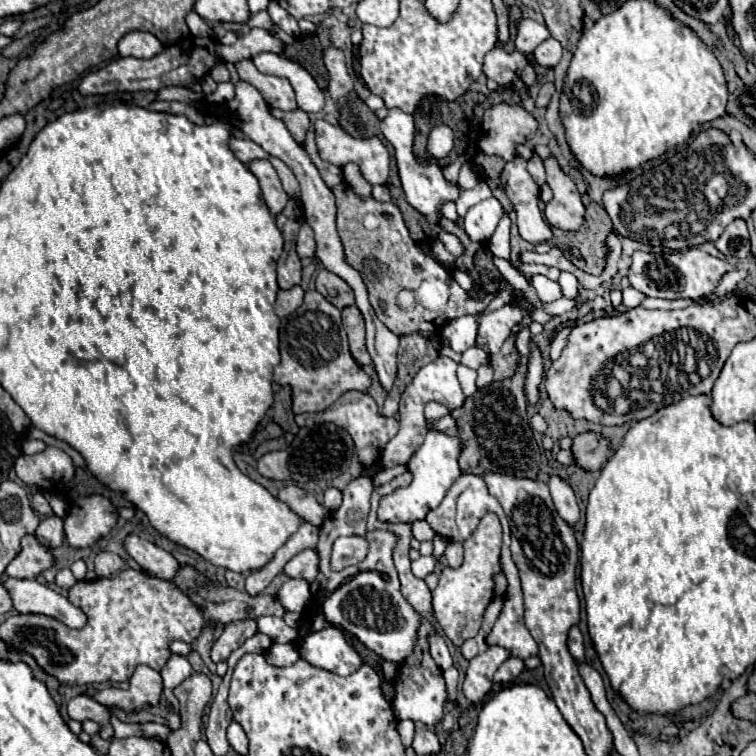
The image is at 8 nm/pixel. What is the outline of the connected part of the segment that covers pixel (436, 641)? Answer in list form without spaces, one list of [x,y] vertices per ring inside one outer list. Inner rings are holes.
[[[435,632],[435,634],[429,638],[429,642],[431,642],[431,656],[435,658],[437,666],[439,666],[441,670],[451,668],[451,666],[453,666],[453,658],[451,658],[451,654],[449,654],[445,636],[439,634],[439,632]]]

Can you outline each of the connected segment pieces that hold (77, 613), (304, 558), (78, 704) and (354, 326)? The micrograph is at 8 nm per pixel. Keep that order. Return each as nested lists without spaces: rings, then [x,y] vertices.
[[[7,576],[5,580],[1,580],[1,584],[7,588],[15,610],[21,614],[47,614],[59,618],[71,628],[83,628],[87,622],[87,616],[79,608],[75,608],[65,596],[57,594],[37,580]]]
[[[305,550],[285,564],[283,574],[289,578],[303,578],[307,582],[313,582],[317,570],[319,570],[319,558],[315,558],[315,550]]]
[[[79,694],[75,698],[69,700],[67,704],[67,714],[73,720],[95,720],[101,724],[101,738],[111,738],[113,736],[113,728],[109,724],[111,718],[111,710],[101,706],[99,702],[95,702],[91,696],[87,694]]]
[[[347,306],[341,310],[343,312],[343,326],[349,336],[349,348],[351,356],[357,360],[359,366],[371,364],[371,358],[365,350],[365,322],[357,306]]]

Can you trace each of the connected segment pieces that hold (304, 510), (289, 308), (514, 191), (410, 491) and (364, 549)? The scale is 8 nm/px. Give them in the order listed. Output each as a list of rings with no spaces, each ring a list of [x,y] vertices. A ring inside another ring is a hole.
[[[291,484],[279,490],[279,500],[285,502],[299,518],[303,518],[305,522],[313,524],[313,526],[321,526],[323,520],[327,518],[327,510],[315,500],[313,494],[301,490],[299,486]]]
[[[293,286],[289,290],[279,290],[277,292],[277,302],[275,302],[275,312],[277,316],[285,318],[287,314],[291,314],[293,310],[297,310],[303,304],[303,288],[301,286]]]
[[[515,156],[511,162],[505,164],[505,168],[501,170],[501,186],[505,190],[505,194],[509,196],[509,200],[513,202],[515,206],[515,212],[517,212],[517,226],[519,226],[519,234],[527,240],[527,242],[533,242],[533,244],[539,244],[539,242],[549,242],[553,238],[553,232],[551,232],[551,226],[543,220],[541,216],[541,210],[537,206],[539,202],[539,186],[535,184],[535,180],[529,176],[527,172],[527,162],[521,158],[521,156]]]
[[[427,432],[425,442],[413,454],[407,466],[409,472],[413,474],[413,482],[407,488],[395,490],[395,494],[389,494],[387,498],[383,498],[377,512],[379,520],[381,522],[413,522],[413,520],[425,518],[429,510],[435,510],[445,498],[451,484],[461,476],[461,470],[457,464],[461,450],[463,450],[461,438],[451,438],[443,432]]]
[[[341,536],[333,544],[331,570],[343,570],[347,566],[363,561],[368,553],[368,542],[363,536]],[[356,540],[361,540],[361,556],[358,555]]]

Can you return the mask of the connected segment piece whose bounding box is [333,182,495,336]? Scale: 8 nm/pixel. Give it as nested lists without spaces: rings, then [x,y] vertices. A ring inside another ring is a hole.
[[[345,182],[337,184],[333,188],[333,194],[337,198],[337,230],[339,236],[343,240],[345,246],[345,256],[347,262],[359,270],[361,278],[365,280],[365,286],[371,294],[371,306],[377,314],[377,318],[397,336],[405,336],[411,332],[435,332],[439,330],[443,324],[447,324],[453,318],[461,318],[465,314],[475,314],[483,311],[489,302],[495,298],[493,294],[485,294],[483,299],[475,299],[469,296],[463,288],[459,288],[459,284],[451,278],[451,274],[433,258],[427,258],[427,254],[423,254],[419,250],[419,244],[409,236],[409,230],[403,224],[403,216],[399,212],[399,208],[391,202],[383,204],[377,202],[373,198],[361,200],[351,186],[347,186]],[[367,214],[373,214],[377,218],[377,228],[369,230],[363,224],[363,218]],[[427,278],[439,278],[443,280],[451,294],[449,294],[449,302],[443,310],[433,312],[423,308],[421,304],[415,304],[413,310],[403,310],[397,306],[397,292],[401,288],[409,288],[409,290],[417,290],[419,284]]]

